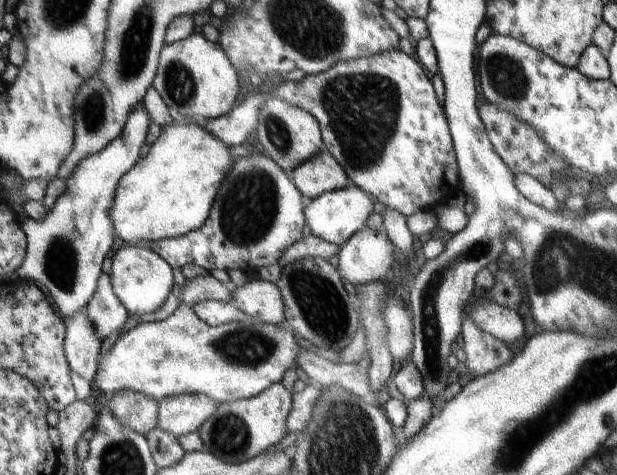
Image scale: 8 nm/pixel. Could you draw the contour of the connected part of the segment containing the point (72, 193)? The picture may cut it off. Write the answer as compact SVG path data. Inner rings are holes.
M138 103L128 115L122 135L101 152L78 162L72 175L65 179L65 190L46 217L35 220L24 216L20 222L27 239L26 255L18 271L20 280L36 281L46 287L63 317L83 311L96 291L103 261L117 237L110 217L114 196L122 176L140 159L140 148L145 143L150 124L143 103Z

